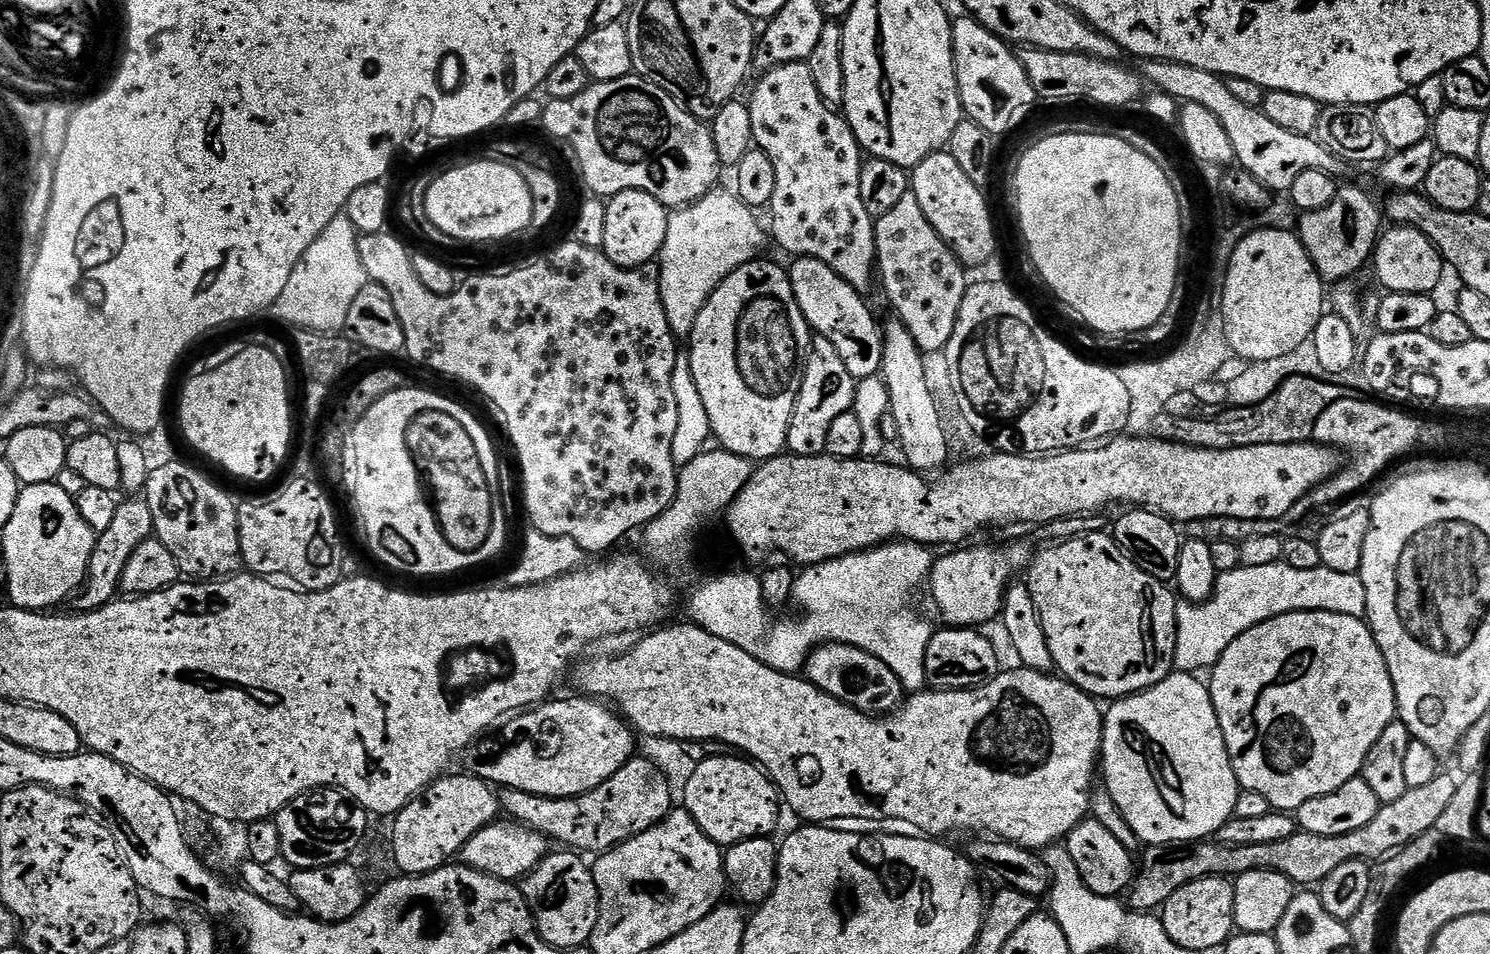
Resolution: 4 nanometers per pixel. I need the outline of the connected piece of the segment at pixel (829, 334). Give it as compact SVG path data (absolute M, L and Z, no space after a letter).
M802 256L791 261L792 268L787 269L792 280L794 298L806 318L809 328L816 336L826 338L834 350L838 350L838 358L842 358L846 370L856 381L862 381L877 375L884 357L884 334L881 325L876 325L872 312L863 295L850 286L826 262L818 262L818 258Z

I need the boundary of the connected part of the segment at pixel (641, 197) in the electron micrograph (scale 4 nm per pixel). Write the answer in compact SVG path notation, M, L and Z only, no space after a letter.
M626 190L611 197L605 203L606 235L602 237L602 249L606 258L619 268L643 269L659 257L662 246L666 242L666 226L670 215L658 198L646 194L642 190Z

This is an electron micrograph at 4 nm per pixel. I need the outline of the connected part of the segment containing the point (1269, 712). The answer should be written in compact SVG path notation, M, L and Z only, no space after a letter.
M1291 612L1278 618L1270 618L1234 638L1230 646L1218 658L1218 662L1210 669L1210 691L1214 710L1218 714L1218 722L1222 726L1222 734L1226 742L1226 750L1230 754L1230 766L1234 770L1236 780L1245 792L1262 794L1266 798L1269 809L1295 813L1302 802L1310 802L1310 798L1322 798L1322 794L1330 794L1338 790L1338 786L1346 786L1346 782L1357 779L1378 738L1382 738L1382 730L1397 719L1396 691L1390 678L1390 670L1386 666L1386 658L1374 638L1371 628L1359 616L1334 614L1333 612Z

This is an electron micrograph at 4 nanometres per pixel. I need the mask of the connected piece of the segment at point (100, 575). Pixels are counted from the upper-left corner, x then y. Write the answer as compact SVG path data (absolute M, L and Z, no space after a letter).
M143 498L124 499L119 501L110 526L97 535L86 583L79 593L79 596L81 595L80 606L78 606L80 612L93 612L99 608L105 608L107 604L111 604L113 600L117 599L122 574L126 570L126 562L130 562L134 550L138 550L138 546L142 546L142 542L153 539L154 514L150 514L147 500Z

